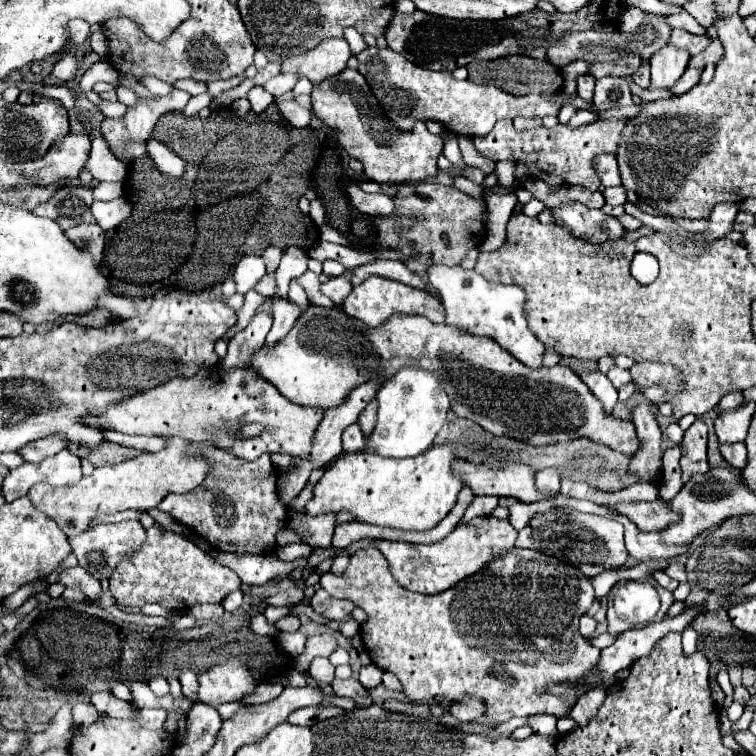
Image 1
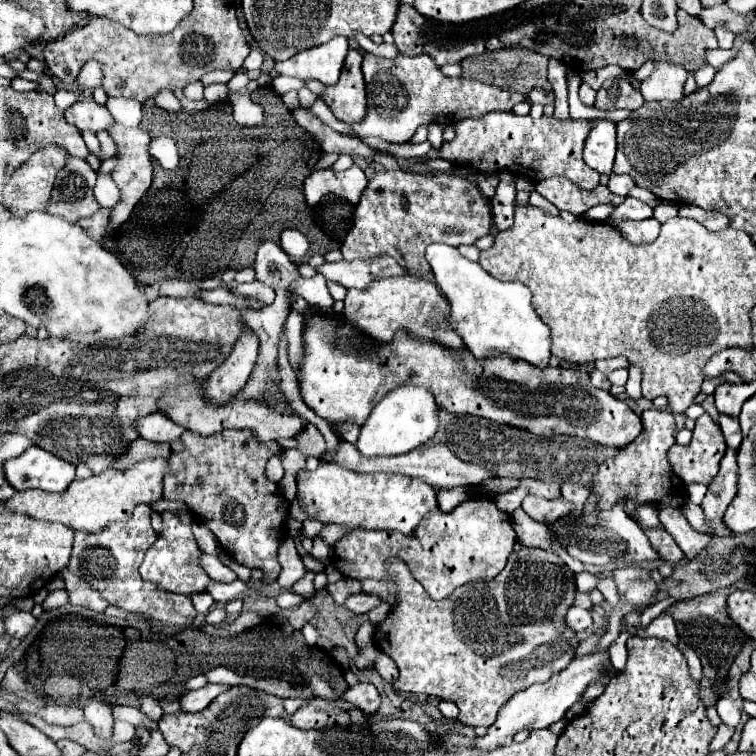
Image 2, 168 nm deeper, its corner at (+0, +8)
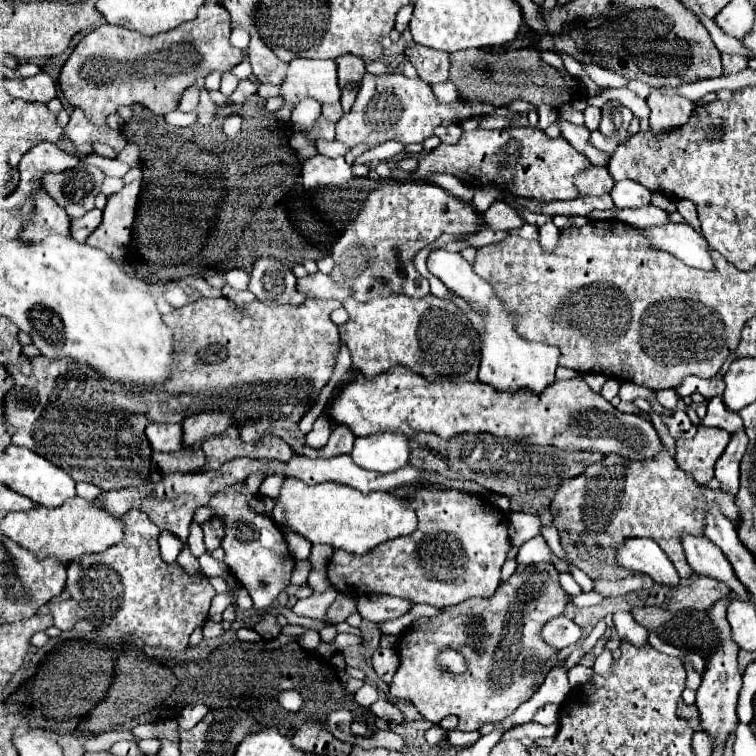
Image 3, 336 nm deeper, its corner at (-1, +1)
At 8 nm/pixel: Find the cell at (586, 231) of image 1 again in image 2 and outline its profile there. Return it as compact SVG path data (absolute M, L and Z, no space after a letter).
M607 218L607 224L621 232L621 236L625 236L629 242L633 244L647 244L653 242L659 236L659 222L655 218L647 218L647 220L615 220L615 218Z

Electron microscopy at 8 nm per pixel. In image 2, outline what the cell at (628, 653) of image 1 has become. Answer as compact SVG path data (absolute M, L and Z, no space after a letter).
M595 650L595 652L585 654L581 658L573 658L567 668L563 668L557 674L553 674L547 682L533 684L533 686L525 688L523 692L519 692L517 696L513 696L505 704L505 708L501 708L501 712L497 714L495 724L489 726L489 732L485 736L481 736L481 738L475 738L473 744L477 748L493 750L497 746L511 744L513 742L513 736L519 730L523 730L523 728L527 728L527 730L549 728L553 722L563 720L565 718L565 712L583 698L583 692L587 690L587 686L591 686L593 682L597 682L605 674L607 664L609 664L609 650Z

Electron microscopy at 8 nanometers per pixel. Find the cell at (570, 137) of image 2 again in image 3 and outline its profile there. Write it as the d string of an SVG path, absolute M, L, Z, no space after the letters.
M506 127L496 131L474 129L464 131L458 143L440 143L434 151L420 157L412 179L424 181L430 175L450 173L474 187L498 185L512 191L514 195L532 201L556 201L578 197L578 189L574 187L574 175L584 171L588 165L590 161L574 147L570 147L566 139L548 139L544 131L534 127Z

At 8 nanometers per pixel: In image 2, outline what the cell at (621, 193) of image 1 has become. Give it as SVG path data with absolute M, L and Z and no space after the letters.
M611 174L609 184L607 184L607 188L613 194L621 194L621 196L627 196L633 186L635 186L635 182L633 182L631 176L617 176L617 174Z

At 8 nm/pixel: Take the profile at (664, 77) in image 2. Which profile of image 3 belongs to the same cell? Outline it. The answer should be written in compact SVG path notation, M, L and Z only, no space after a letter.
M656 89L648 97L650 107L650 131L652 133L670 133L688 123L696 105L684 97L668 95L670 89Z

